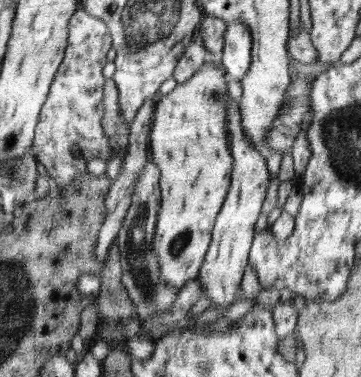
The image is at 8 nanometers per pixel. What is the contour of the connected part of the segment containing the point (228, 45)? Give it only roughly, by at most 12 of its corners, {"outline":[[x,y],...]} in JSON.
{"outline":[[227,22],[222,63],[242,81],[251,64],[250,28]]}

